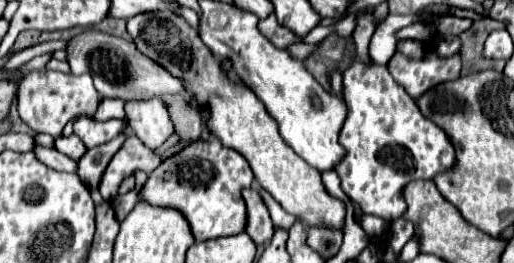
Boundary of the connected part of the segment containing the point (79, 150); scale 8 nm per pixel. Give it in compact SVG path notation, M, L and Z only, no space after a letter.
M71 134L71 136L59 136L59 138L55 138L55 144L53 144L53 148L55 148L55 150L59 150L61 154L67 154L67 156L71 156L73 160L79 160L79 156L83 156L83 152L87 150L87 148L83 146L83 142L79 140L79 136L75 136L75 134Z

